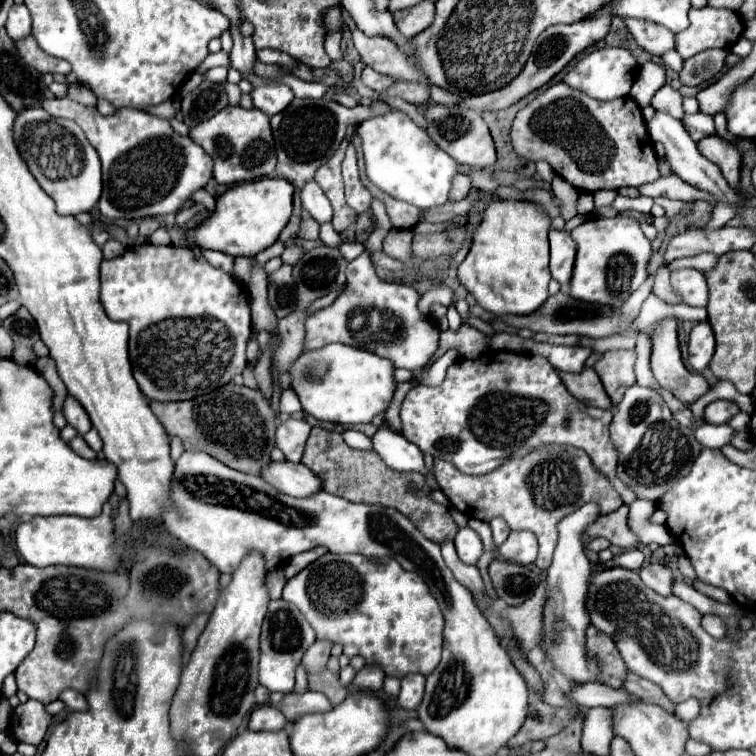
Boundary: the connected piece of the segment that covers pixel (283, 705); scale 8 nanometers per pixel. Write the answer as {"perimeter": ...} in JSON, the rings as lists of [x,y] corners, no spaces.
{"perimeter":[[[306,690],[304,694],[296,694],[296,692],[284,694],[284,698],[280,702],[280,710],[286,716],[288,724],[292,724],[294,720],[298,720],[304,714],[328,712],[328,710],[332,710],[332,704],[322,692]]]}

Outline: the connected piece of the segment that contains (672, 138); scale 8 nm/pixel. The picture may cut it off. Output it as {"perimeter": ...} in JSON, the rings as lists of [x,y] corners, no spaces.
{"perimeter":[[[658,112],[658,118],[652,118],[648,122],[648,134],[652,140],[656,142],[662,142],[664,148],[666,148],[666,158],[672,166],[672,170],[682,178],[686,180],[688,184],[692,184],[694,188],[702,188],[702,190],[708,190],[712,192],[718,202],[736,202],[736,192],[730,188],[730,184],[722,178],[720,174],[720,168],[714,166],[710,160],[706,160],[698,148],[696,148],[696,142],[690,138],[690,134],[686,132],[686,128],[682,126],[680,120],[674,120],[670,114],[664,114],[664,112]]]}

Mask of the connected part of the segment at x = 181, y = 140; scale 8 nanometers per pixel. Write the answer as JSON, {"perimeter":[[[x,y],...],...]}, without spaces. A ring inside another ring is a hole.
{"perimeter":[[[44,98],[42,108],[54,118],[80,122],[88,142],[96,148],[104,178],[98,208],[110,220],[178,212],[212,178],[212,158],[192,138],[174,132],[168,120],[132,108],[116,110],[114,116],[102,116],[96,108],[86,108],[68,98]]]}

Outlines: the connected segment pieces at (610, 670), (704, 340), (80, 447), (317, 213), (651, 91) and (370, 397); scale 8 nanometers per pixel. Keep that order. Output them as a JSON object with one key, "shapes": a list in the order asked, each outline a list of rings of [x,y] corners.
{"shapes":[[[[588,626],[586,630],[586,648],[588,652],[600,662],[600,682],[612,688],[620,688],[624,678],[626,678],[626,666],[614,646],[614,642],[598,632],[594,626]]],[[[700,322],[692,328],[690,340],[688,340],[688,350],[690,350],[690,366],[696,372],[702,372],[708,362],[714,356],[714,332],[708,322]]],[[[82,436],[72,438],[72,440],[70,440],[70,446],[72,446],[72,450],[74,450],[76,454],[80,454],[82,458],[88,458],[88,460],[96,458],[96,452],[94,452],[86,442],[84,442],[84,438],[82,438]]],[[[310,180],[302,188],[300,198],[302,198],[302,206],[312,214],[312,218],[316,222],[330,222],[332,220],[332,206],[330,206],[328,198],[322,194],[320,186],[314,180]]],[[[646,62],[640,70],[640,78],[634,82],[630,96],[642,106],[650,106],[652,96],[666,84],[666,70],[662,64]]],[[[328,344],[320,350],[302,352],[292,366],[288,366],[290,388],[302,402],[302,410],[320,422],[332,424],[362,424],[388,408],[396,382],[390,360],[372,352],[358,350],[346,344]]]]}

